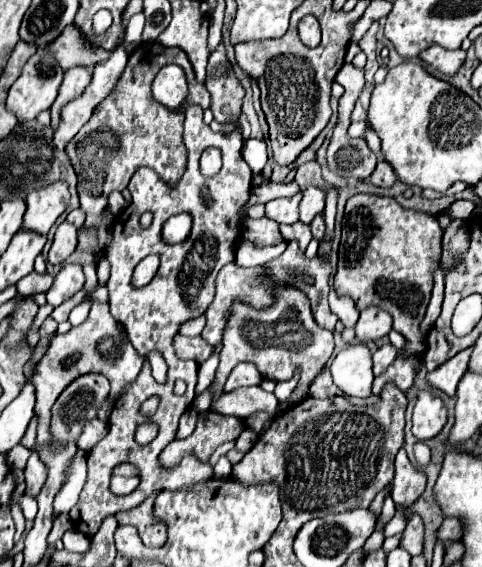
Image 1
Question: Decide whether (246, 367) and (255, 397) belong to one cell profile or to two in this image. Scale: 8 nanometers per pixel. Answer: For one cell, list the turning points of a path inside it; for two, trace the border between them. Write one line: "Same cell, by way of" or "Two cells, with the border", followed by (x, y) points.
Two cells, with the border (223, 394), (225, 395), (227, 393), (232, 392), (232, 390), (237, 390), (241, 387), (260, 385)

